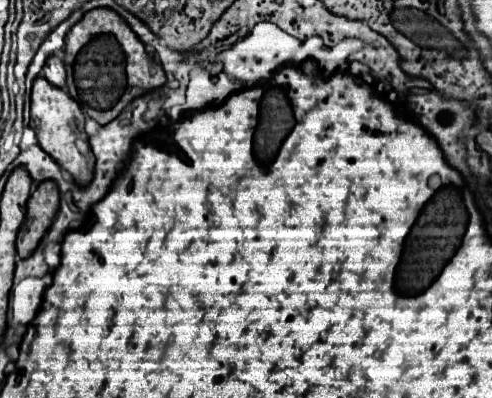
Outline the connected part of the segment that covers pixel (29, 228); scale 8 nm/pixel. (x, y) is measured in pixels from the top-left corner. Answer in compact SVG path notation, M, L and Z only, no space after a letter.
M51 180L41 182L29 198L27 218L17 234L19 258L29 258L37 250L41 238L53 224L53 216L57 214L57 208L59 208L57 184Z

